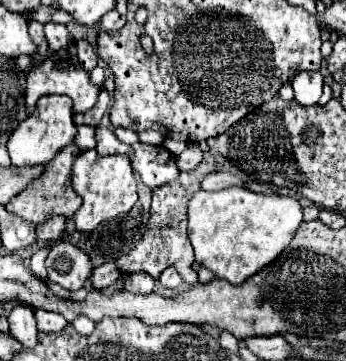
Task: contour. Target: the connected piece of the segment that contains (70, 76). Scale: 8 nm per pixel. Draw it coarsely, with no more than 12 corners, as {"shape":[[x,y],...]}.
{"shape":[[62,48],[30,68],[26,112],[46,94],[66,94],[88,112],[100,88],[77,55]]}

